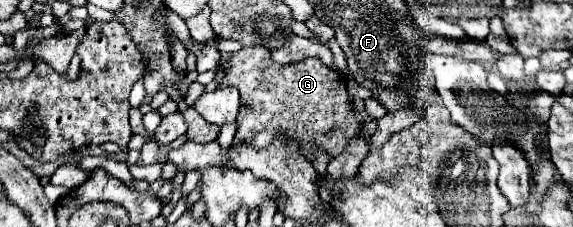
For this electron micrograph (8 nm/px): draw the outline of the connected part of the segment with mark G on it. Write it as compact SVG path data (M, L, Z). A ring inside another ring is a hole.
M258 45L242 48L240 52L234 54L222 52L218 66L222 66L224 72L222 80L218 82L218 88L236 86L240 92L240 112L236 118L238 130L234 136L236 146L254 146L256 150L264 150L264 146L268 148L276 136L284 134L286 140L300 142L300 154L306 156L310 162L314 162L314 148L320 148L330 158L336 158L346 148L346 144L360 134L362 126L356 120L348 102L346 78L342 78L338 72L328 68L318 56L306 58L298 64L280 66L272 60L270 50L264 50L264 46Z

